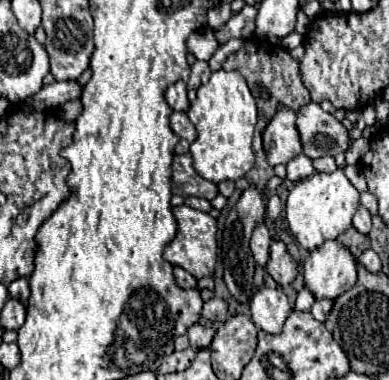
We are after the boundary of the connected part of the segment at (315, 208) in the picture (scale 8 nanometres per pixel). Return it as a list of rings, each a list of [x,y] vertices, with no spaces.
[[[335,169],[333,173],[313,173],[307,179],[301,179],[295,183],[287,197],[287,223],[291,233],[295,235],[297,243],[307,249],[315,251],[323,245],[327,239],[339,237],[349,225],[351,217],[359,207],[359,191],[351,185],[351,181],[345,177],[343,169]]]

